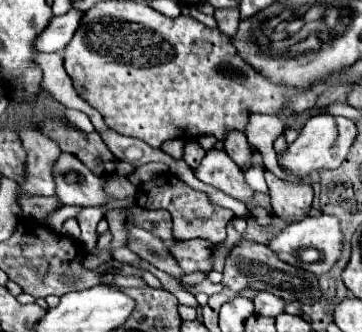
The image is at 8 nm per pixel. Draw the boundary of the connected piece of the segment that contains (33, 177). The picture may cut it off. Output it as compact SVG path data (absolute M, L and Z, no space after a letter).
M21 119L19 121L19 137L23 141L23 147L27 149L27 181L19 187L27 195L55 195L55 177L53 177L53 165L61 155L61 149L57 143L53 143L49 137L41 135L37 127Z

